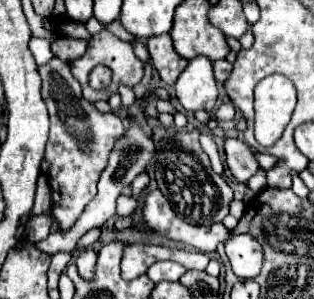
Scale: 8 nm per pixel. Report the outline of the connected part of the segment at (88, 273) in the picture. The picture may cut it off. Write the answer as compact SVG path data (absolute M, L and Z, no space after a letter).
M84 249L79 252L76 258L76 266L78 266L78 272L90 280L92 278L92 268L94 268L94 262L97 262L98 253L92 249Z

